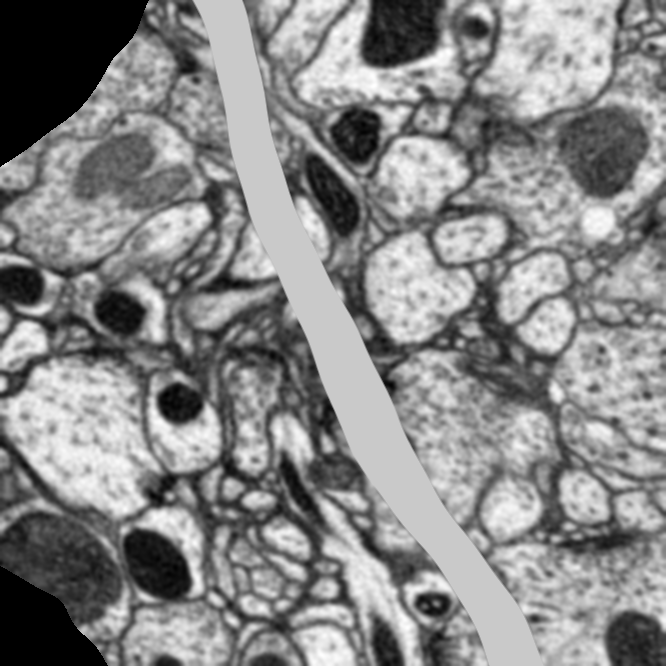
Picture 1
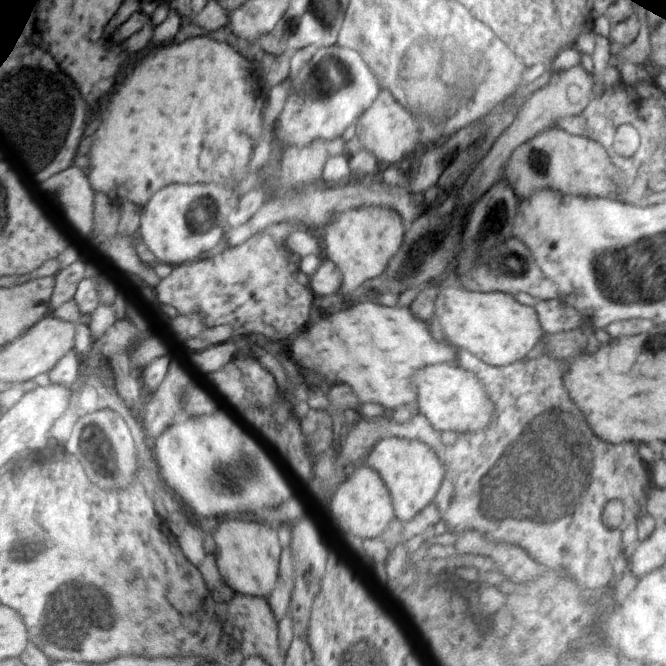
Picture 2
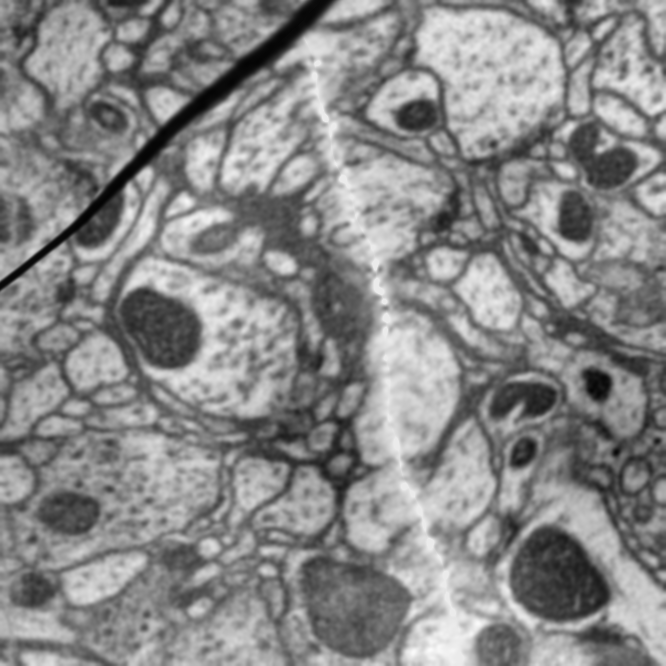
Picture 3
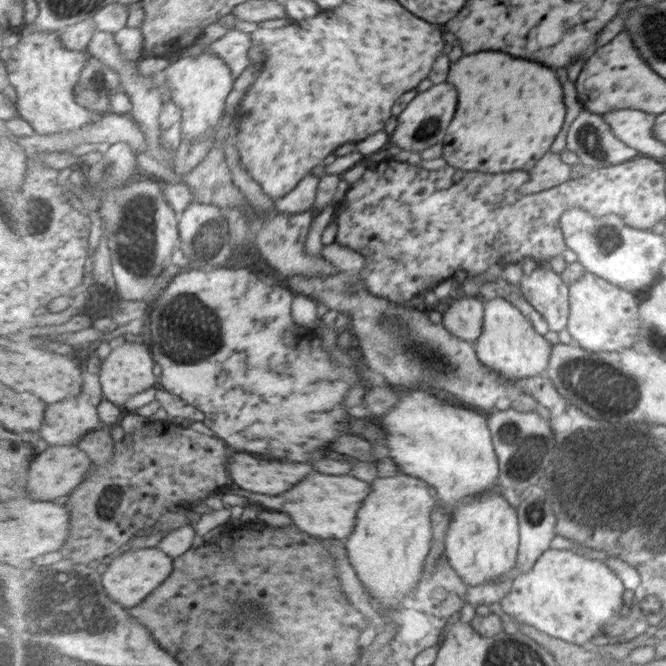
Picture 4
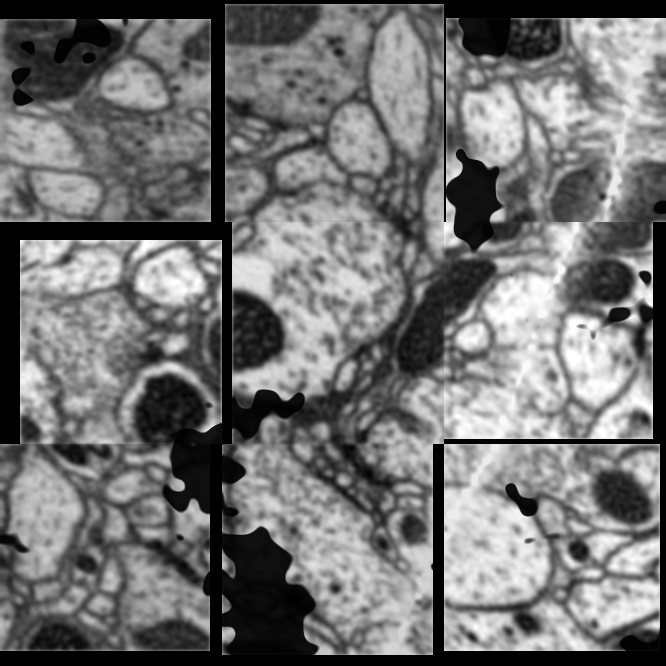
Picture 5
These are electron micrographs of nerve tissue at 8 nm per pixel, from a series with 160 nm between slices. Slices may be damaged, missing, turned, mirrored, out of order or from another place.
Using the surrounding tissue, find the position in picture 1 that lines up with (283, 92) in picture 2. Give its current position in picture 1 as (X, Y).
(99, 322)

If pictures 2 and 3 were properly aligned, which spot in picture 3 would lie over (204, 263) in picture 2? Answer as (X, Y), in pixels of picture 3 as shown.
(379, 149)

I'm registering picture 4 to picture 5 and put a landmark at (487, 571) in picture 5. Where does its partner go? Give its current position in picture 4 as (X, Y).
(514, 99)

